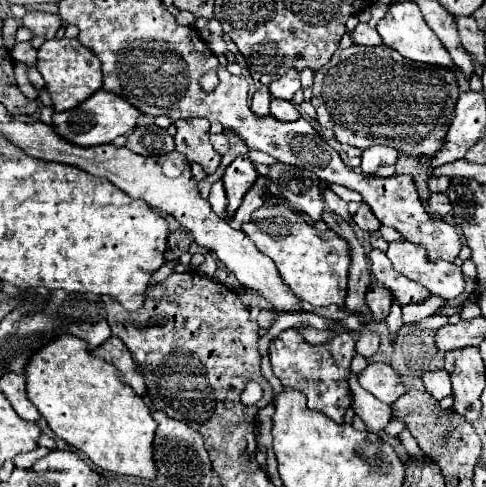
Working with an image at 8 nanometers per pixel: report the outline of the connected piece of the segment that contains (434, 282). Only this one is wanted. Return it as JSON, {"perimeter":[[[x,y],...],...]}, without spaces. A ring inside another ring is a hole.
{"perimeter":[[[392,242],[386,256],[392,260],[396,272],[426,286],[430,294],[454,300],[464,292],[462,270],[446,260],[430,260],[422,246],[412,242]]]}

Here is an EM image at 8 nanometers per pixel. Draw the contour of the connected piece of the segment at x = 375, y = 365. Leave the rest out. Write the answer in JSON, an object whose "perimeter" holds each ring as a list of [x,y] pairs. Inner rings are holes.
{"perimeter":[[[368,362],[368,366],[358,374],[358,382],[384,404],[394,404],[394,400],[406,392],[402,378],[392,370],[390,364],[384,362]]]}

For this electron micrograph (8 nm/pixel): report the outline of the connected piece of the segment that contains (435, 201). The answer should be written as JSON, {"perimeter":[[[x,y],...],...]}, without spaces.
{"perimeter":[[[430,194],[428,202],[426,202],[426,210],[434,218],[442,218],[442,216],[446,216],[452,210],[452,206],[450,206],[450,200],[448,200],[446,194]]]}

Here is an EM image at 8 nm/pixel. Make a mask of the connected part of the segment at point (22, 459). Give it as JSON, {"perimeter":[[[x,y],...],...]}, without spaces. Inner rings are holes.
{"perimeter":[[[38,446],[36,450],[32,450],[32,452],[26,452],[26,454],[18,454],[16,458],[14,458],[14,464],[18,466],[18,468],[30,468],[36,460],[40,460],[42,456],[46,456],[50,450],[48,448],[42,448],[42,446]]]}

